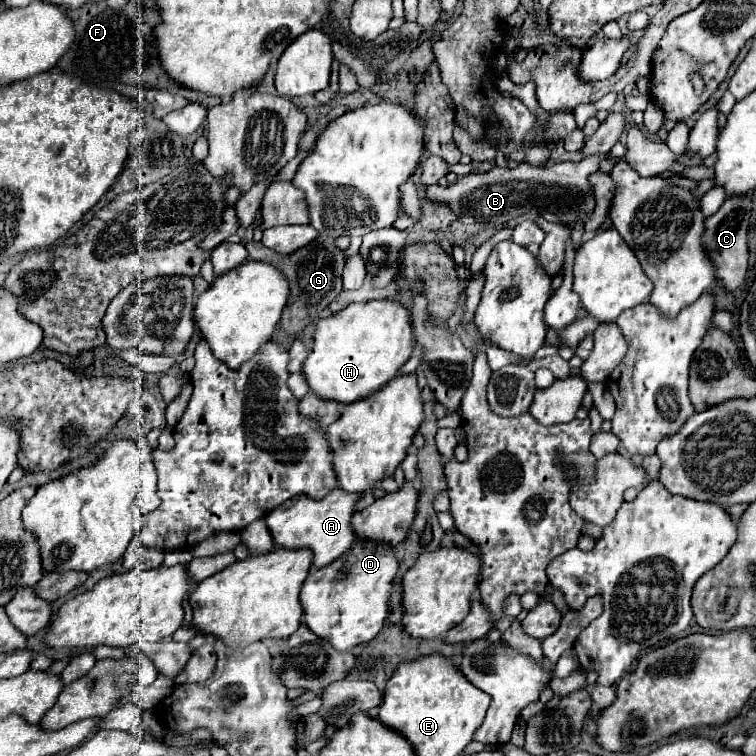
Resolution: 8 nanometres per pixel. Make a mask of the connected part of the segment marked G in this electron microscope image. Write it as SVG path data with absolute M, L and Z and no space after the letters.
M322 233L322 235L318 235L316 241L312 241L312 245L306 245L304 249L298 249L296 253L290 253L288 257L284 257L280 253L272 253L258 241L246 243L246 249L248 249L250 259L254 259L254 261L260 259L260 261L266 261L266 263L282 269L282 273L290 281L290 299L288 299L284 315L280 319L280 327L288 335L302 333L302 329L310 321L314 321L318 317L318 313L322 313L330 305L330 301L334 301L342 291L340 277L342 277L346 257L344 257L344 251L338 249L338 245L334 243L334 237L328 237Z

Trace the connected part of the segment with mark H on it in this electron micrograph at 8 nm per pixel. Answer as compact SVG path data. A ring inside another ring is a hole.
M392 299L352 303L346 309L318 321L314 345L304 361L302 373L318 397L352 403L368 397L394 379L400 367L412 357L412 351L414 337L410 311L402 303Z

